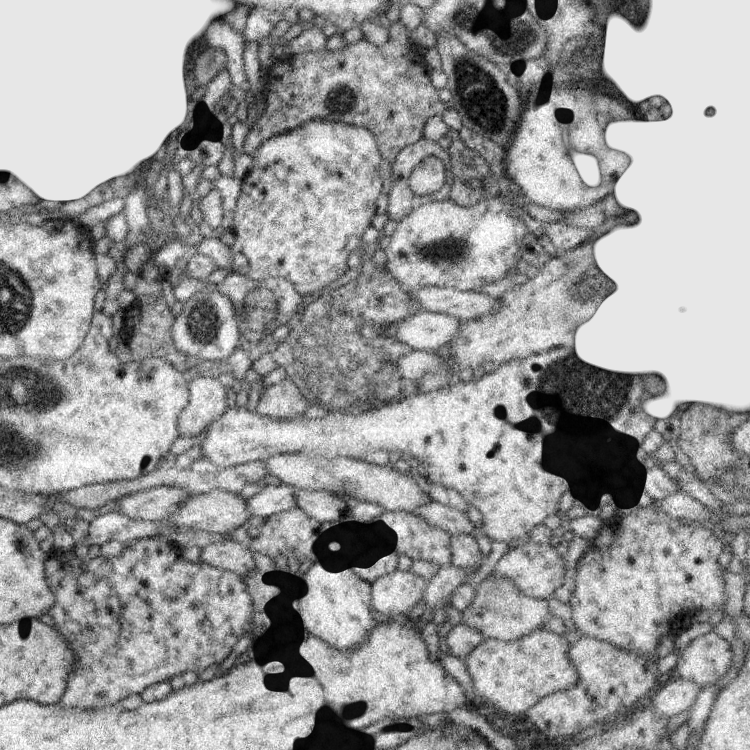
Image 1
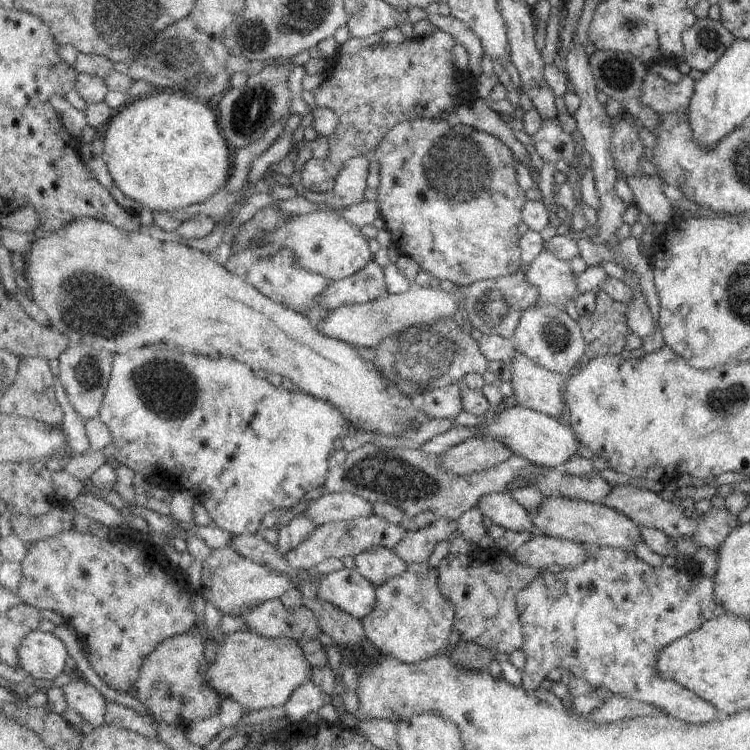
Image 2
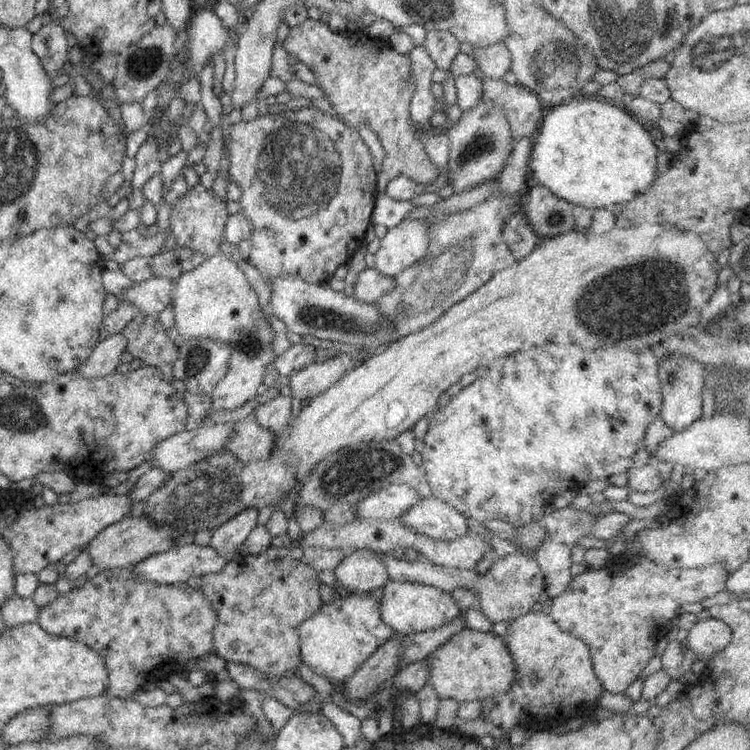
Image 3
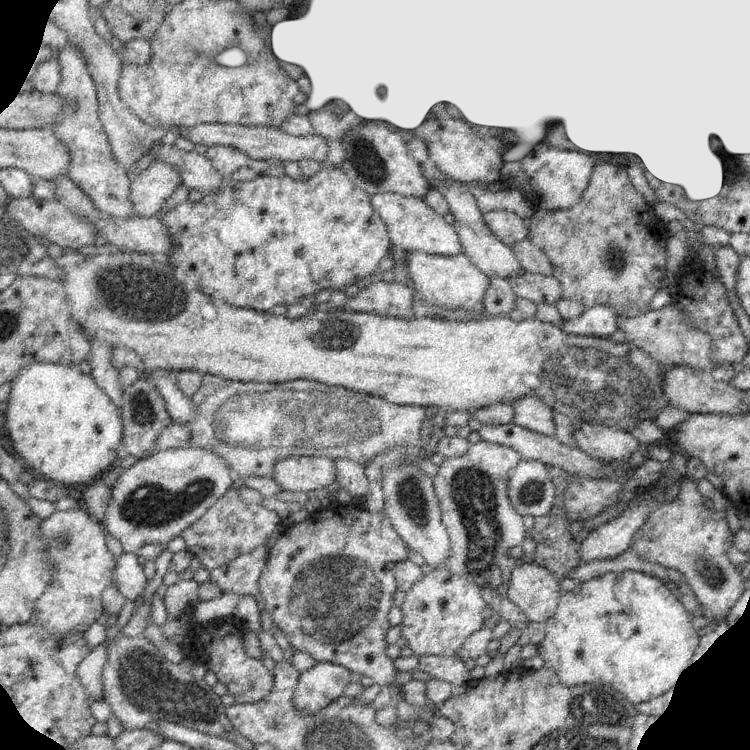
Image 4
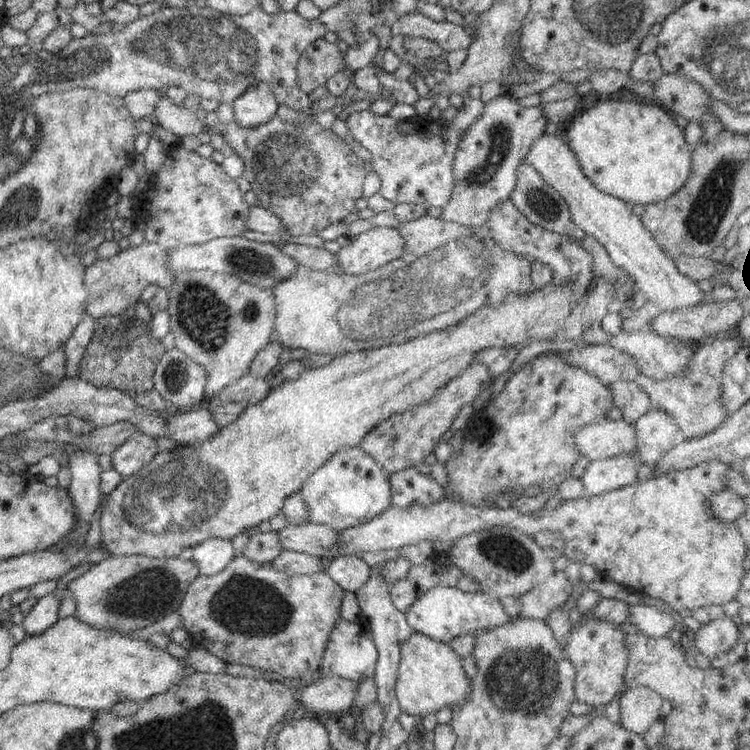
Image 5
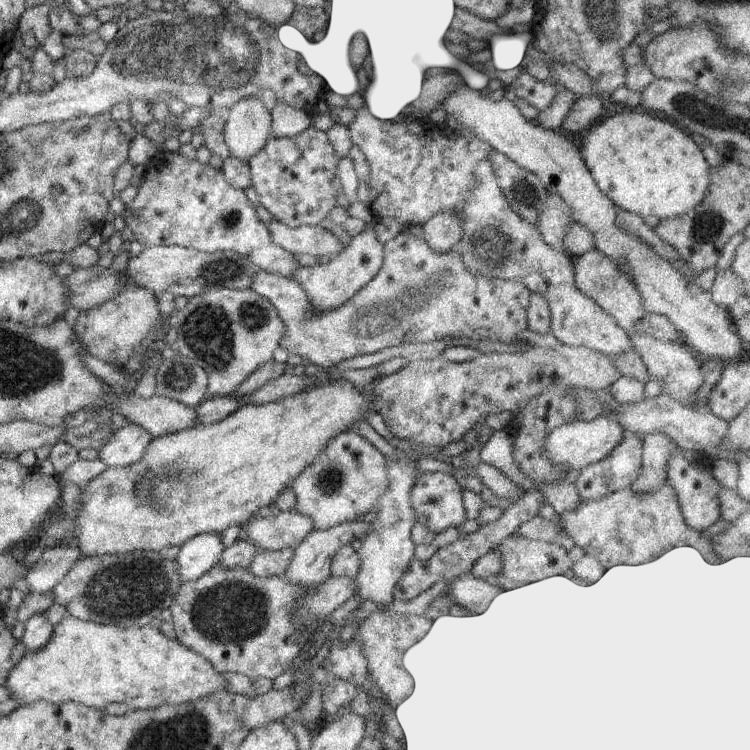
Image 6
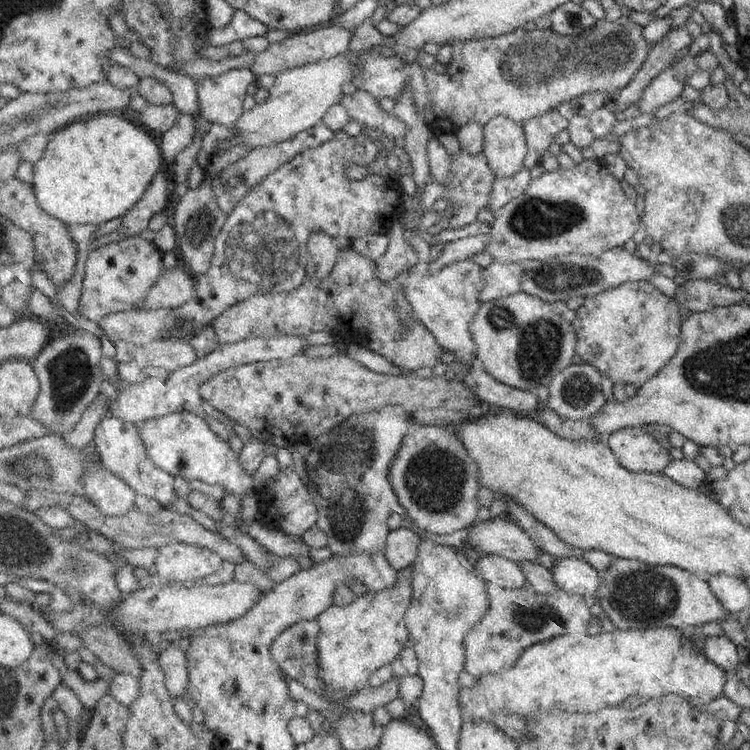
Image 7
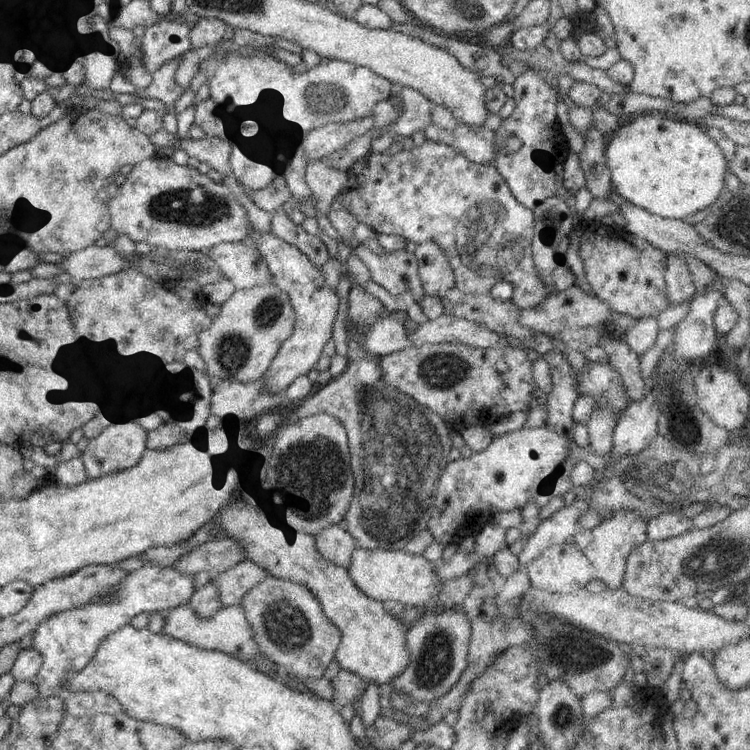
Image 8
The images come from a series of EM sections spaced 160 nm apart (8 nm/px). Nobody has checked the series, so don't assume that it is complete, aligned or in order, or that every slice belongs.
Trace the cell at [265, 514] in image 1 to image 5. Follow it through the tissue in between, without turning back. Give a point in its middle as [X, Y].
[213, 557]

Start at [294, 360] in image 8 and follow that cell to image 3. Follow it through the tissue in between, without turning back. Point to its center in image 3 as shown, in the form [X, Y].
[399, 249]

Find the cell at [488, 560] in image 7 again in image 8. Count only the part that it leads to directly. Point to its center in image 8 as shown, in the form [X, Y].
[232, 586]

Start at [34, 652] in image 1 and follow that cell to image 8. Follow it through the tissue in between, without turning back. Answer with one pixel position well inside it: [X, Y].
[207, 696]

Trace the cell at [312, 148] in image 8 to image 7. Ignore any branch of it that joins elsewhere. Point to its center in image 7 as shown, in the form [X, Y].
[360, 105]

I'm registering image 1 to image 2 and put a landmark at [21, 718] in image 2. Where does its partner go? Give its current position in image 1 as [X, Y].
[728, 718]

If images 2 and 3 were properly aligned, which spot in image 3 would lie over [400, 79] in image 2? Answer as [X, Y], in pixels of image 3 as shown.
[355, 75]

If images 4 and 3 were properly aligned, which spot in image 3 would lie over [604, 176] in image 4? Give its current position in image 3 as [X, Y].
[297, 676]

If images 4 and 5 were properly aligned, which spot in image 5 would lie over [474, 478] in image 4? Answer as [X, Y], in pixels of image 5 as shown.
[232, 338]

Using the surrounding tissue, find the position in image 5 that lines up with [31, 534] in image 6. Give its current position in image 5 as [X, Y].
[34, 542]

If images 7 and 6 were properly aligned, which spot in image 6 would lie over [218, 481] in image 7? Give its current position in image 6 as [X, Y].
[524, 485]

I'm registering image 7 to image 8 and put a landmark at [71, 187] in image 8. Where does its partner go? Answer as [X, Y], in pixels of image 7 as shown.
[685, 192]

